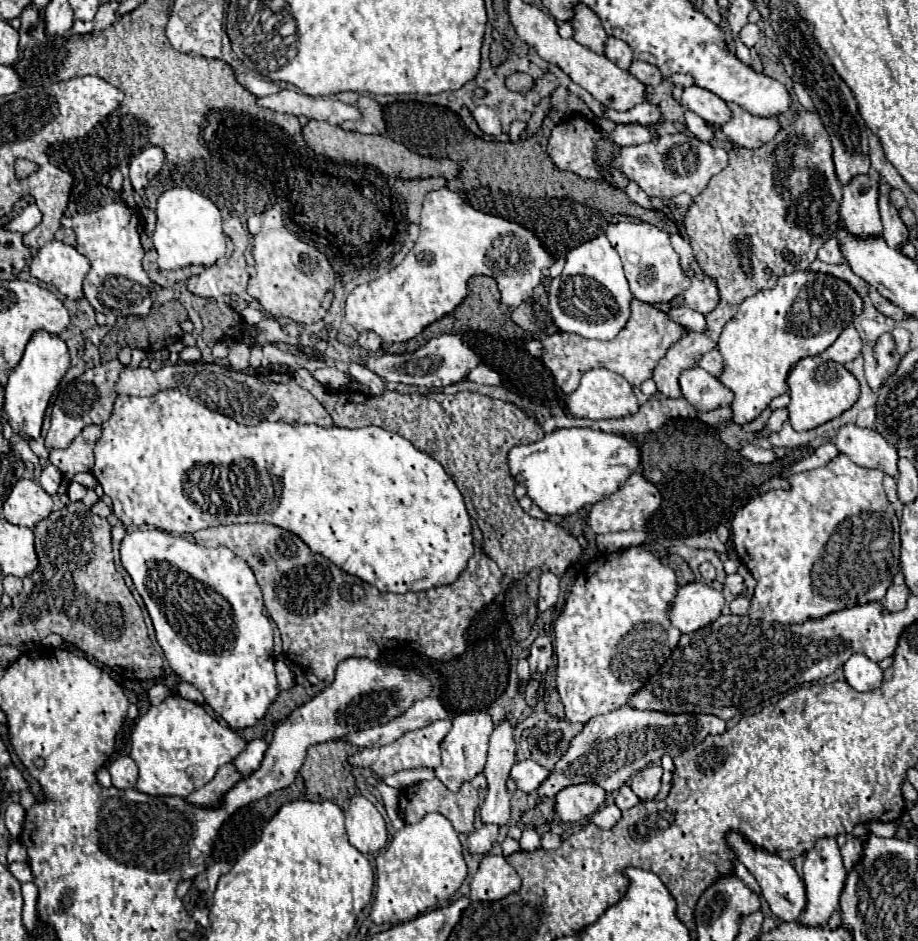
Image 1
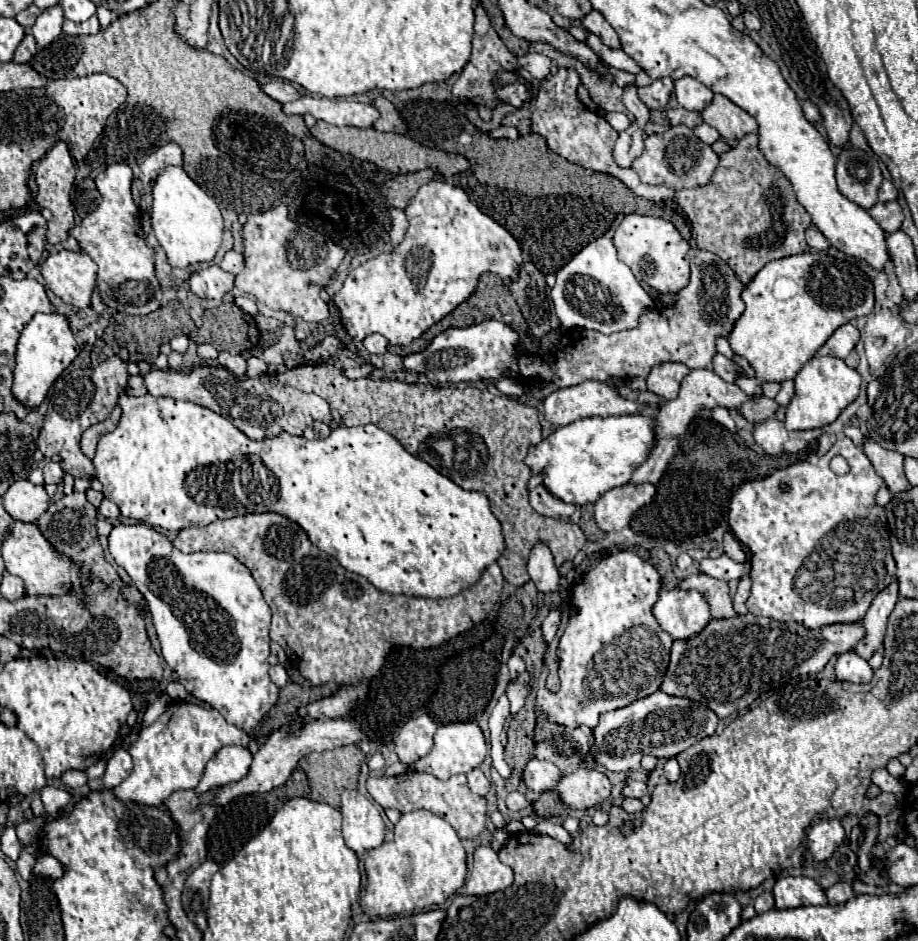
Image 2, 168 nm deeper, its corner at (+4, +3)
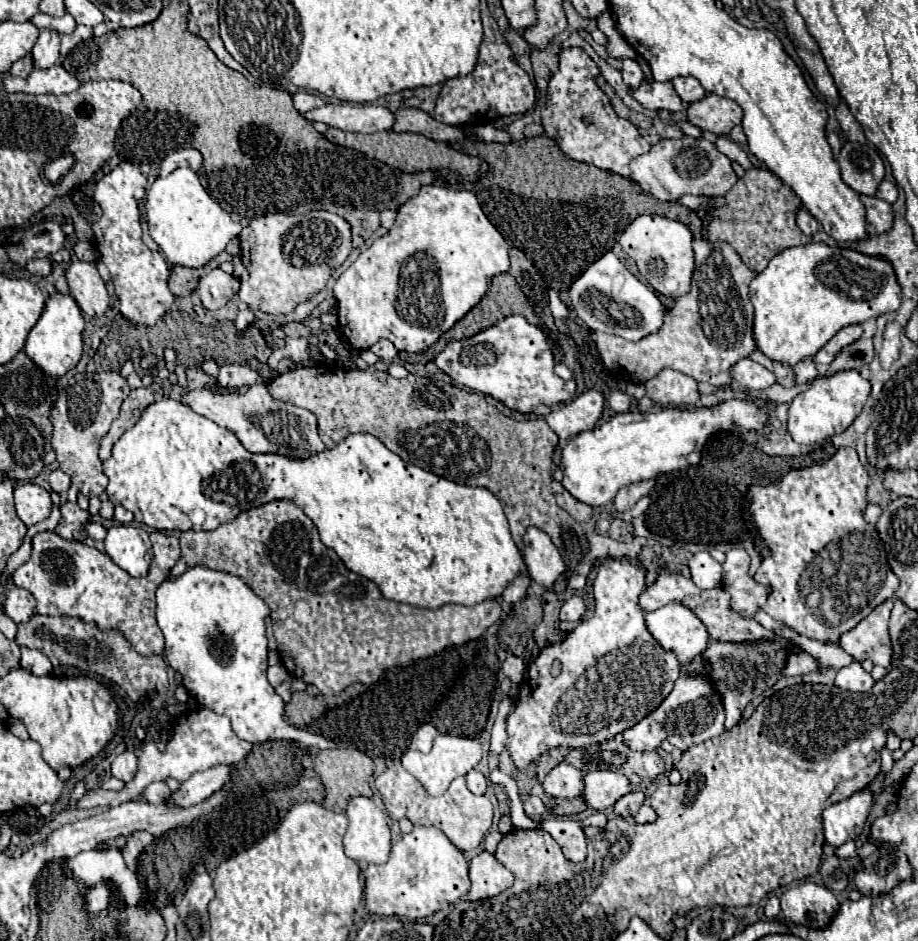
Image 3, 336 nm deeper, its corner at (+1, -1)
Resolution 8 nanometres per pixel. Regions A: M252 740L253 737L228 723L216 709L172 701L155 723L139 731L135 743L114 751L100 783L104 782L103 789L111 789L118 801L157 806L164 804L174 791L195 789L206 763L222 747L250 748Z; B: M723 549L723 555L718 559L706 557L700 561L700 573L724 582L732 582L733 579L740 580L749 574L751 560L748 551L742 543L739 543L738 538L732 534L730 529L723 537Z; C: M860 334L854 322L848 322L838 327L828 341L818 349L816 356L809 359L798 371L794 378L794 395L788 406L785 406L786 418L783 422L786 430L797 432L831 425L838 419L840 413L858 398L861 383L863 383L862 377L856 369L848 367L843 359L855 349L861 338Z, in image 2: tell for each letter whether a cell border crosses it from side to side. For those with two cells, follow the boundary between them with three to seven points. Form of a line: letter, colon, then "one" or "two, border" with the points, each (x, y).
A: two, border (128, 747), (127, 749), (132, 759), (131, 771), (126, 778), (111, 789)
B: two, border (723, 554), (740, 561), (748, 559)
C: two, border (816, 356), (837, 356), (842, 360)

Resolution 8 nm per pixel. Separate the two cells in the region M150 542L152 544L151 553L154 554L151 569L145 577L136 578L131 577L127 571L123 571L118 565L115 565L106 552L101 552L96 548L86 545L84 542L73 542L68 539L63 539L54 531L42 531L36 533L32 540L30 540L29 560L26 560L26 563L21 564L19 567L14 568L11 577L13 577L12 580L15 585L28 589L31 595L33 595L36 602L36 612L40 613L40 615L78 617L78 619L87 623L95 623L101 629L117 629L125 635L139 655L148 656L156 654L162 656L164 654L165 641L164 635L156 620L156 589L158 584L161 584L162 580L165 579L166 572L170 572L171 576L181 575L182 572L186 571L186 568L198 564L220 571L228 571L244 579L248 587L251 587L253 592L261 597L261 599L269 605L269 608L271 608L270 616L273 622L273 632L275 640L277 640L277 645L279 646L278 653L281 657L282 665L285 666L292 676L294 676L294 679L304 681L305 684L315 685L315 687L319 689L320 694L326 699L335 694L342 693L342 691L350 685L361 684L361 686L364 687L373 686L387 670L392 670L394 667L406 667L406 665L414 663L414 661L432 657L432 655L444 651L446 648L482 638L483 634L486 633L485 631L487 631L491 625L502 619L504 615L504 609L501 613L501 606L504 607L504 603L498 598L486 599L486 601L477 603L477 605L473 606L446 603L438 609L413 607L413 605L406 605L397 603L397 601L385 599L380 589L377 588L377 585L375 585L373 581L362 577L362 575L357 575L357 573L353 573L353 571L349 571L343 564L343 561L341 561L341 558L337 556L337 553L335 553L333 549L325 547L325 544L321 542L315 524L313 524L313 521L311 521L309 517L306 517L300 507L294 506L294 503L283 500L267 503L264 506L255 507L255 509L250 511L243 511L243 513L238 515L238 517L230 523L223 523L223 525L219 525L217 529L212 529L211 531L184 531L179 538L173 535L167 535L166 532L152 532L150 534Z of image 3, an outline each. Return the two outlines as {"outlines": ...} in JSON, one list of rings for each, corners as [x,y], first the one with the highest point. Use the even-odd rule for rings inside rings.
{"outlines":[[[[279,501],[243,511],[230,523],[211,531],[184,531],[179,537],[180,559],[170,569],[171,576],[181,575],[193,565],[205,565],[228,571],[245,580],[248,587],[271,608],[273,632],[282,665],[294,679],[315,685],[326,699],[342,693],[347,686],[377,683],[387,670],[406,667],[414,661],[432,657],[446,648],[482,638],[487,629],[502,619],[504,603],[498,598],[477,605],[446,603],[438,609],[413,607],[385,599],[370,579],[349,571],[337,553],[321,542],[313,521],[294,503]]],[[[42,531],[40,533],[36,533],[36,535],[33,536],[32,540],[30,540],[29,560],[26,560],[26,563],[21,564],[19,567],[14,568],[11,577],[13,577],[12,580],[15,585],[28,589],[31,595],[33,595],[36,602],[36,612],[40,613],[40,615],[63,615],[69,617],[78,617],[78,619],[81,619],[87,623],[95,623],[101,629],[117,629],[121,631],[123,635],[125,635],[125,637],[129,640],[129,643],[133,645],[133,648],[135,648],[135,651],[137,651],[139,655],[148,656],[156,654],[162,656],[164,654],[165,641],[164,635],[161,631],[161,628],[159,628],[156,620],[156,589],[158,587],[158,584],[161,584],[162,580],[165,579],[166,572],[170,572],[170,569],[177,564],[177,561],[179,561],[180,544],[179,538],[174,537],[173,535],[167,535],[166,532],[152,532],[150,534],[150,542],[152,544],[151,553],[154,554],[151,569],[148,575],[145,575],[145,577],[136,578],[131,577],[131,575],[129,575],[127,571],[123,571],[123,569],[120,569],[118,565],[115,565],[115,563],[113,563],[113,560],[111,560],[111,557],[109,557],[106,552],[101,552],[96,548],[86,545],[84,542],[73,542],[68,539],[63,539],[62,537],[59,537],[59,535],[57,535],[54,531]]]]}

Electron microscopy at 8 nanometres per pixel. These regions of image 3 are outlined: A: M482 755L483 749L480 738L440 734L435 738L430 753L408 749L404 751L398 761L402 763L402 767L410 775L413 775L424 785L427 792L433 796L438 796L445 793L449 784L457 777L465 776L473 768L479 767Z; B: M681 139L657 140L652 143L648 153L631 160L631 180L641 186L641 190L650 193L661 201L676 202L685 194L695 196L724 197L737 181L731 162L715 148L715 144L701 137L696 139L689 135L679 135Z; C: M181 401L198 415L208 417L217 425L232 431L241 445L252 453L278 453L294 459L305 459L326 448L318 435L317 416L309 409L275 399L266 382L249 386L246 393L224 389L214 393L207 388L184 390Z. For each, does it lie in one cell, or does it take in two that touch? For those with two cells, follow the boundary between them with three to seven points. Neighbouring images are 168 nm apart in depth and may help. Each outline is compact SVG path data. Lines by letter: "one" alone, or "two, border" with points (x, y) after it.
A: one
B: one
C: one

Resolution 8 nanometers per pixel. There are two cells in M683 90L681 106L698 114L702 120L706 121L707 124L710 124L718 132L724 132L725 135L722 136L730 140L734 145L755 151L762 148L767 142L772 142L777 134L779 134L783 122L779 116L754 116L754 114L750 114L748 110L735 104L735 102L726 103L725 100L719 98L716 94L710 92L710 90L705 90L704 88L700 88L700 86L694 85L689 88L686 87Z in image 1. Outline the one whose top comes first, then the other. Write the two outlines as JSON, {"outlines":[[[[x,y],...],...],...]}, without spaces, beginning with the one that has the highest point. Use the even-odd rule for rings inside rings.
{"outlines":[[[[695,85],[683,90],[681,106],[698,114],[715,130],[718,131],[723,124],[731,120],[731,110],[728,108],[728,103],[710,90]]],[[[735,102],[728,103],[728,108],[731,110],[731,120],[723,124],[718,132],[724,132],[722,136],[734,145],[755,151],[772,142],[779,134],[783,122],[779,116],[754,116]]]]}

